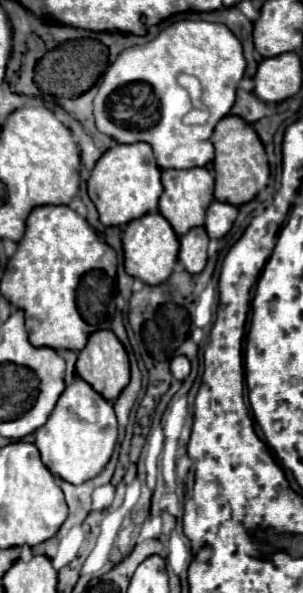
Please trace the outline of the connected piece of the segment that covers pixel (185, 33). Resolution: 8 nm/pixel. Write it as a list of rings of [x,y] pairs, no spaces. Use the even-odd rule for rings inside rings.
[[[183,19],[167,29],[163,29],[153,41],[145,45],[135,45],[119,53],[119,57],[111,63],[105,71],[101,81],[97,83],[97,95],[93,101],[93,115],[95,125],[101,133],[113,137],[117,143],[137,143],[145,141],[153,147],[157,165],[161,169],[191,169],[191,167],[205,167],[213,161],[213,145],[209,141],[215,123],[225,117],[233,103],[237,85],[245,73],[245,57],[241,41],[223,25],[223,23],[209,23],[209,21],[191,21]],[[179,73],[191,73],[201,81],[203,87],[203,101],[209,105],[209,121],[205,125],[185,125],[183,117],[193,109],[191,97],[187,89],[183,89],[177,81]]]

